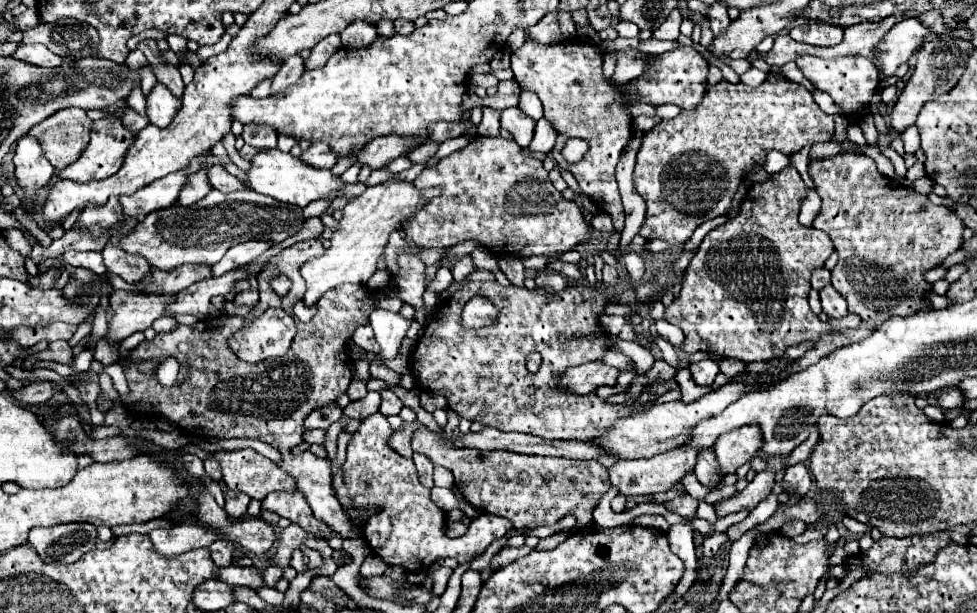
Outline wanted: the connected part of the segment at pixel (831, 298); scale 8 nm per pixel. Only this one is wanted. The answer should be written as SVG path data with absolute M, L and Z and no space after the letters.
M826 285L826 287L820 289L820 299L822 299L824 313L828 313L828 317L842 319L842 317L848 315L846 301L842 299L842 295L838 295L838 291L834 291L832 285Z

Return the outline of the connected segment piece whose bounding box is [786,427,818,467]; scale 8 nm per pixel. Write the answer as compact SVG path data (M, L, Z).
M814 427L812 433L810 433L810 437L790 453L790 459L786 459L786 467L794 465L794 463L806 463L816 443L818 443L818 427Z

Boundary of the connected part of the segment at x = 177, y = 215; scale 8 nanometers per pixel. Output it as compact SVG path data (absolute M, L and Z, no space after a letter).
M212 189L204 199L196 201L190 207L182 207L182 205L174 205L174 207L166 207L166 211L154 211L154 215L146 215L144 221L138 223L138 227L126 235L126 239L122 239L122 243L118 243L118 247L122 247L124 251L130 251L132 255L142 255L150 267L158 269L158 271L170 271L178 265L184 263L218 263L224 255L224 251L240 241L250 241L250 239L264 239L264 241L272 241L272 243L280 243L286 237L292 237L294 233L298 233L302 229L302 209L300 207L292 207L288 203L278 203L276 199L270 199L268 195L258 195L256 191L250 189L242 189L242 191L234 191L234 193L220 193L216 189Z

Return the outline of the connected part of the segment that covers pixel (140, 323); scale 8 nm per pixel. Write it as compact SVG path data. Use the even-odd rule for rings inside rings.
M114 291L110 295L110 307L114 309L114 319L112 323L108 323L106 339L112 343L120 343L136 331L146 331L158 317L166 313L166 303L170 303L170 299L174 299L174 295L146 295L146 293L134 293L134 291Z

